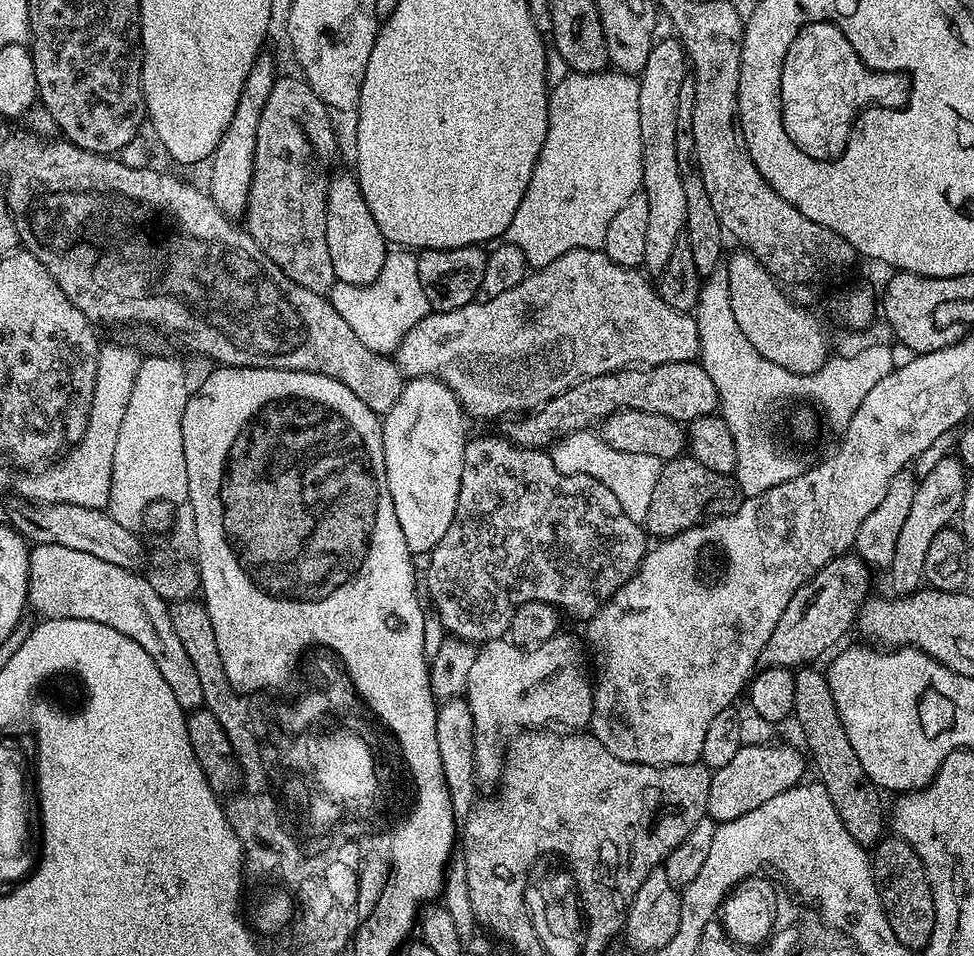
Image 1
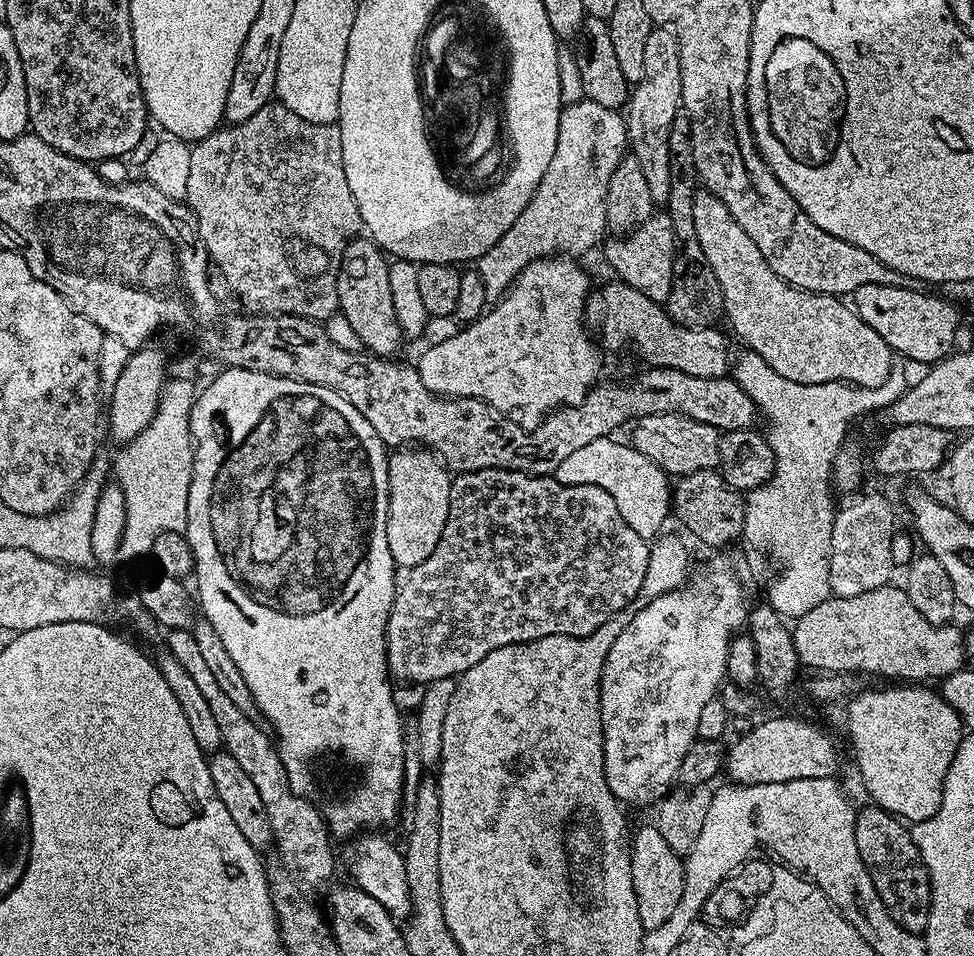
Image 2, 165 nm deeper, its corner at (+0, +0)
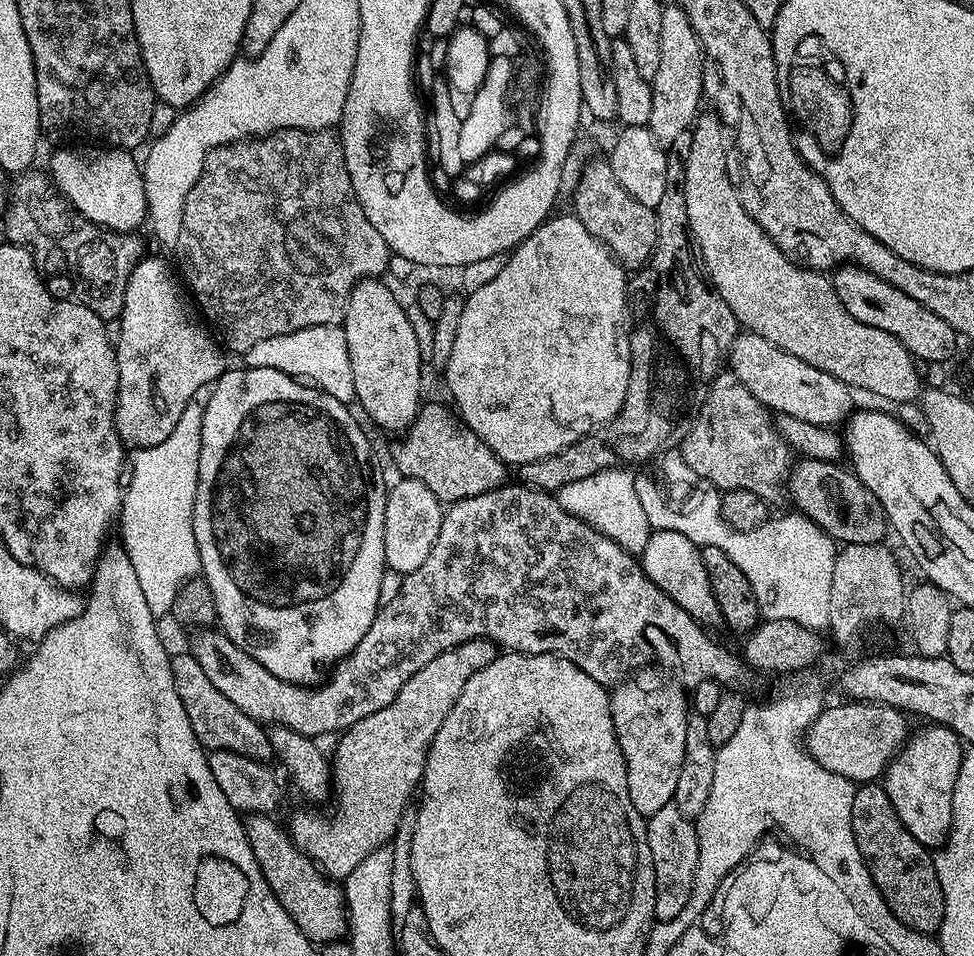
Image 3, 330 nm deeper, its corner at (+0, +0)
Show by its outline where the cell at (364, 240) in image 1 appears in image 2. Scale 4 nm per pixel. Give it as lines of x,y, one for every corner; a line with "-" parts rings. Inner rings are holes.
353,238
344,245
340,263
336,269
336,289
338,290
339,315
354,326
361,345
371,355
385,358
395,357
400,348
402,333
392,302
389,261
380,247
371,239
-
385,260
385,261
384,261

